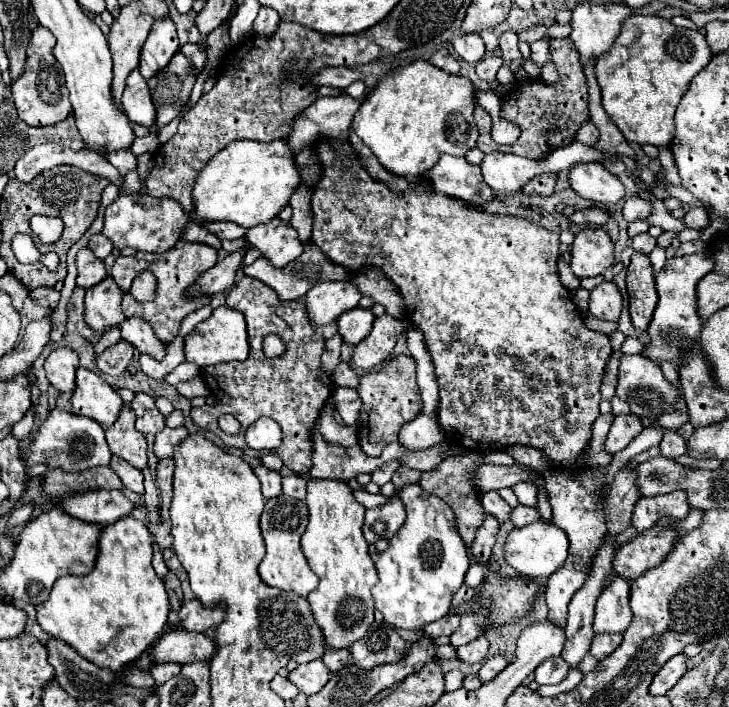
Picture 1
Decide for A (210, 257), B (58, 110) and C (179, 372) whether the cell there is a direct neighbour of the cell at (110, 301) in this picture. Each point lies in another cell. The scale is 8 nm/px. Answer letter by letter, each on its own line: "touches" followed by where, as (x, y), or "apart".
A: touches (121, 295)
B: apart
C: apart

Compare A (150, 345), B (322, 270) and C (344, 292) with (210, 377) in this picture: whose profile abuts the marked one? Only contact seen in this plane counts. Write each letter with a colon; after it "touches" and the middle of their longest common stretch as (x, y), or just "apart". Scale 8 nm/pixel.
A: apart
B: touches (271, 288)
C: touches (307, 316)

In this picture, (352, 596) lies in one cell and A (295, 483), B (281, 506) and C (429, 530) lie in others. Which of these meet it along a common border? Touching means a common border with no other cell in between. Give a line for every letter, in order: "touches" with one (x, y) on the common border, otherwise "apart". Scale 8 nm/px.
A: touches (305, 490)
B: touches (304, 553)
C: touches (376, 581)

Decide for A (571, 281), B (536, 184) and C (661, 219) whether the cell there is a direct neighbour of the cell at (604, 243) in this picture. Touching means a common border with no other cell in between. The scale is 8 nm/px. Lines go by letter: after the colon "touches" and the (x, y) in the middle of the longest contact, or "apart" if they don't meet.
A: touches (570, 266)
B: apart
C: apart

